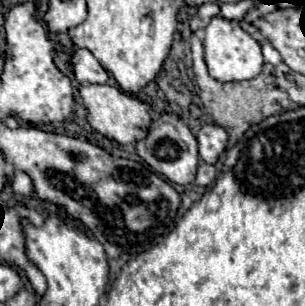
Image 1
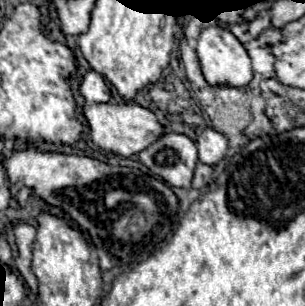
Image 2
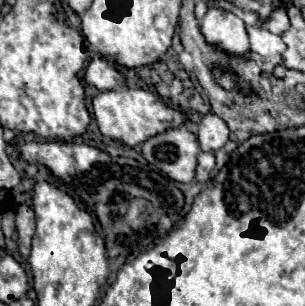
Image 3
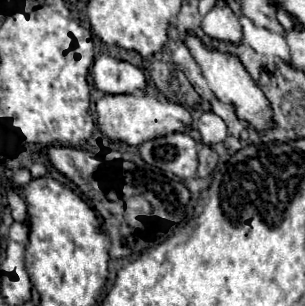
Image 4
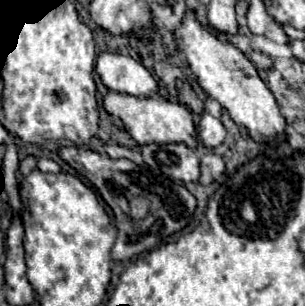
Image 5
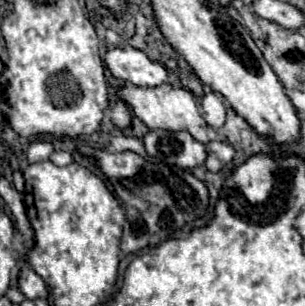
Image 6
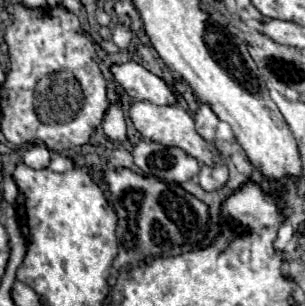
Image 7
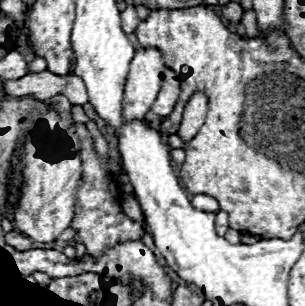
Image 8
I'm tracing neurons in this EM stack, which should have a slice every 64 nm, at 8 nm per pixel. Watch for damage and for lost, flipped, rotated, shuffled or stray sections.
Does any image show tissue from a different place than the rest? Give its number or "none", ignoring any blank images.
8

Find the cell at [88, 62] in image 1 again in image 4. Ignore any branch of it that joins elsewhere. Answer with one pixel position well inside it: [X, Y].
[106, 74]

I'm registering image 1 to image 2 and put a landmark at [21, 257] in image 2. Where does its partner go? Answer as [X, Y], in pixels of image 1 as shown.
[22, 246]

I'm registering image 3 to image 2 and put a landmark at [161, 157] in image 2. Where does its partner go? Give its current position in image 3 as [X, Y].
[162, 149]

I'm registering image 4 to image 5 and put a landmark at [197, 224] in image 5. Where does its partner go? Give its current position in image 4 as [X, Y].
[195, 220]

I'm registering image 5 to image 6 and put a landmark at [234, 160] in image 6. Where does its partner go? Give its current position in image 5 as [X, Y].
[228, 179]

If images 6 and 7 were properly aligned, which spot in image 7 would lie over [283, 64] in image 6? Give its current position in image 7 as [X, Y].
[279, 81]

